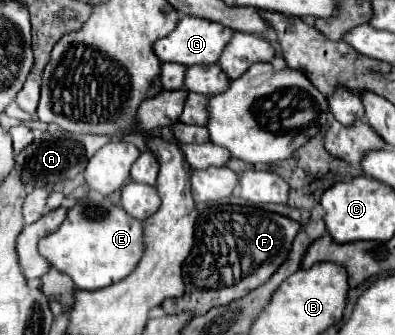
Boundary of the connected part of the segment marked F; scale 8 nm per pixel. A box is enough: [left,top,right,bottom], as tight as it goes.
[164,205,300,315]

